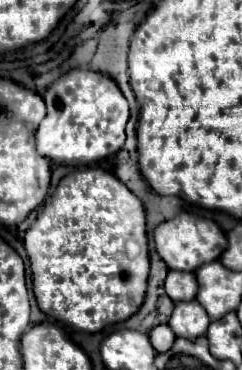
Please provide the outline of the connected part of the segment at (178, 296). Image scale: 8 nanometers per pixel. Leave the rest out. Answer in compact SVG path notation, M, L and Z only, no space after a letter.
M169 270L169 276L165 280L165 290L167 296L173 302L181 302L181 300L193 300L195 292L197 292L197 280L193 272L177 272L177 270Z

